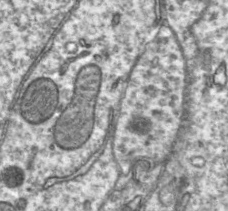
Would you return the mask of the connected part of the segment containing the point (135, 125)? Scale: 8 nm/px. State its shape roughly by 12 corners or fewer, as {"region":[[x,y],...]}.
{"region":[[153,32],[118,104],[112,151],[165,163],[184,126],[188,72]]}

